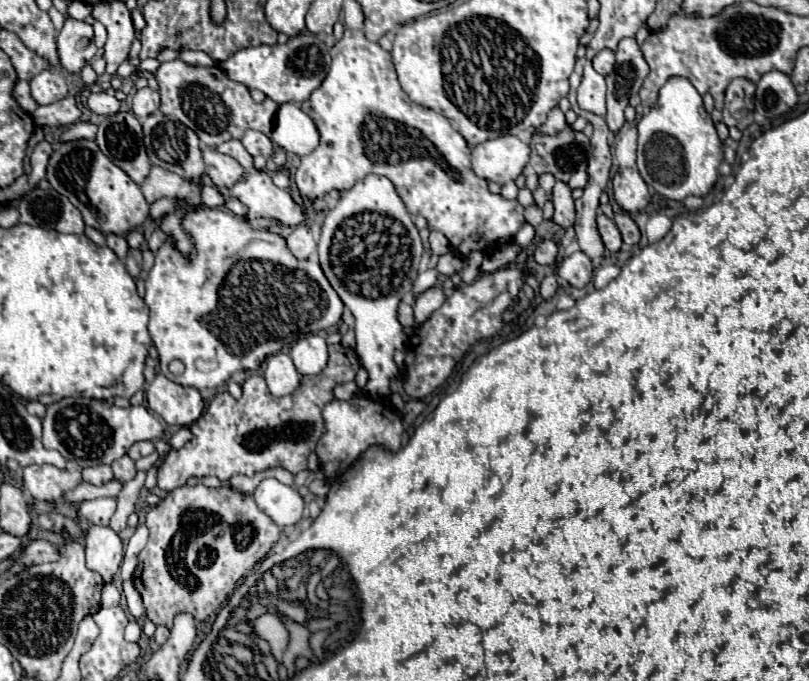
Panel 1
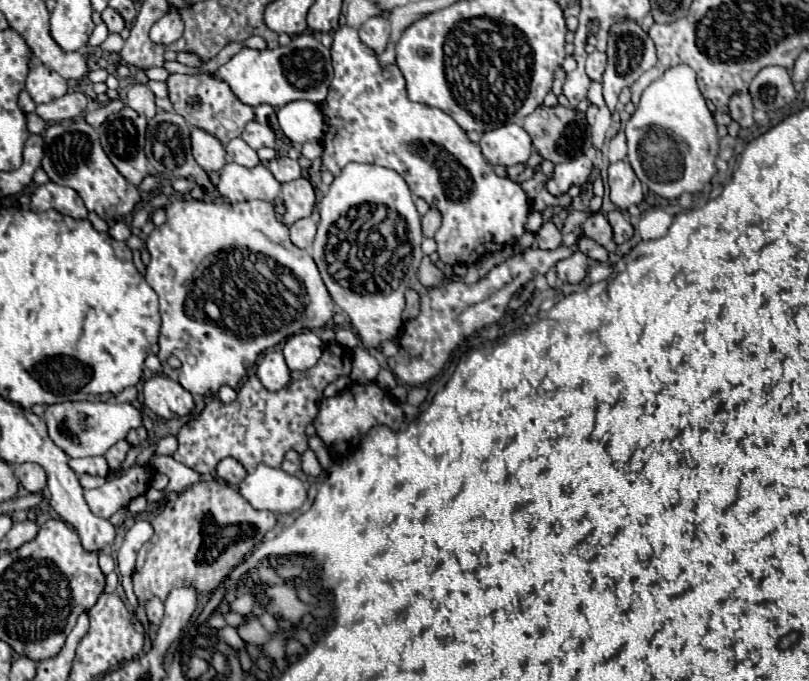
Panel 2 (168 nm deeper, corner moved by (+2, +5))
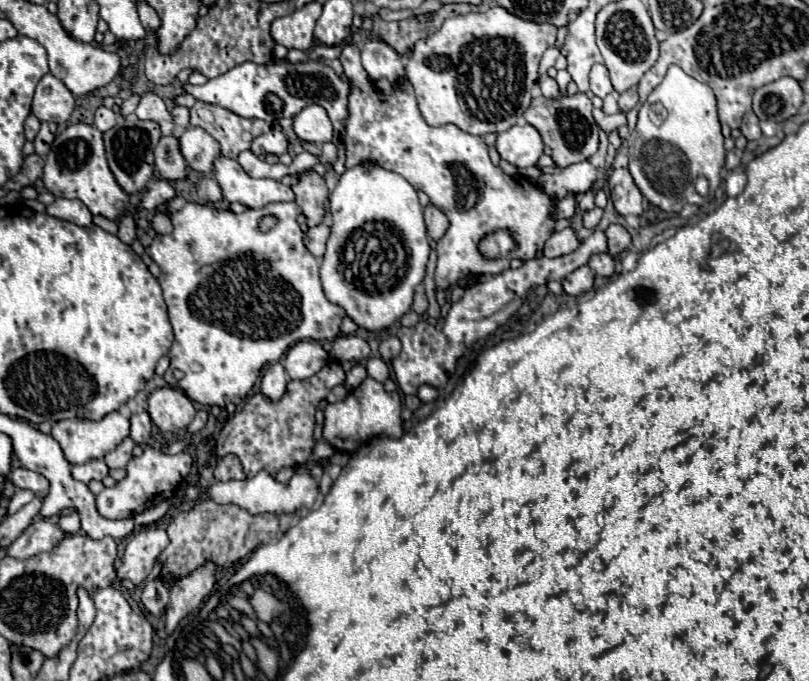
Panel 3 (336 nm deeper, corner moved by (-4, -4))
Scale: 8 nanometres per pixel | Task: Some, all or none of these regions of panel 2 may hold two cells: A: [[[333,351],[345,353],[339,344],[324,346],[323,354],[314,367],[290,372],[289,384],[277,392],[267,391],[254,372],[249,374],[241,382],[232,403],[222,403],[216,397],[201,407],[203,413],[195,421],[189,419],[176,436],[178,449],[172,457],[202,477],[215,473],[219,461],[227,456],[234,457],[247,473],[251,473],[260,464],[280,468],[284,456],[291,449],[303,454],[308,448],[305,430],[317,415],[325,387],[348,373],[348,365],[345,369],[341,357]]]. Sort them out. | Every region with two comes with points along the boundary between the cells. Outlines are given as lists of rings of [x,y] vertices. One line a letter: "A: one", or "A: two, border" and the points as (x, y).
A: one

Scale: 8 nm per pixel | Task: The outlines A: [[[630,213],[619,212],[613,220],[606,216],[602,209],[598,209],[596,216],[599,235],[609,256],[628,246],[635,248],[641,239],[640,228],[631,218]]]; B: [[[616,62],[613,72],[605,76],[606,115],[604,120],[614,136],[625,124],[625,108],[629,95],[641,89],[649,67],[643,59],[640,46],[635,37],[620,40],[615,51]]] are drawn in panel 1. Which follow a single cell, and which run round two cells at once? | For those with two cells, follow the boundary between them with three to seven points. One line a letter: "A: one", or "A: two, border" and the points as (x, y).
A: two, border (613, 219), (619, 233), (625, 246)
B: one

